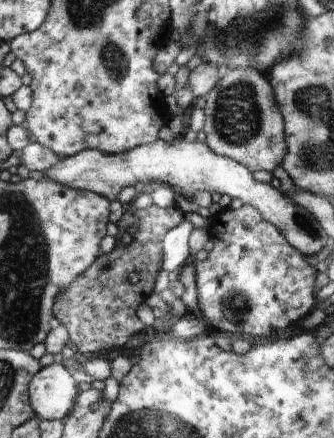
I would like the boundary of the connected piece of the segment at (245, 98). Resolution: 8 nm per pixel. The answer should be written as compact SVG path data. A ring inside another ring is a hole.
M230 69L209 92L203 107L204 141L213 153L228 157L252 172L272 172L287 153L284 119L269 79L253 69Z

